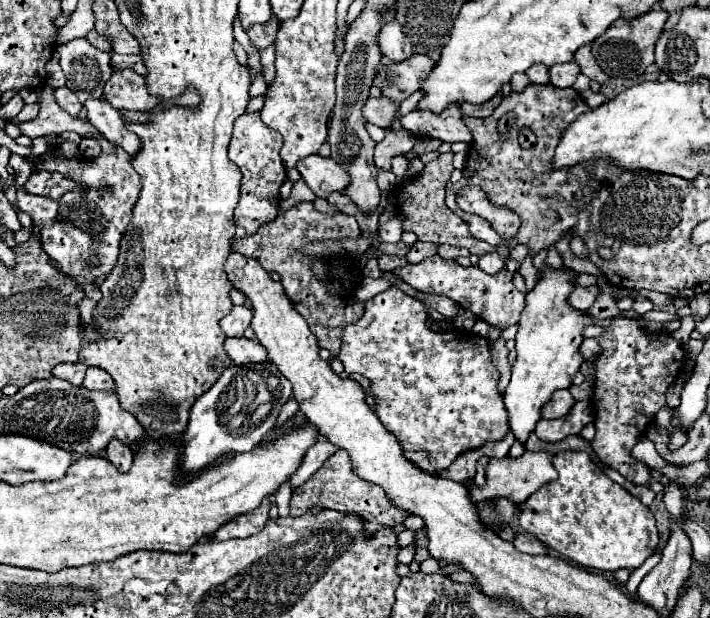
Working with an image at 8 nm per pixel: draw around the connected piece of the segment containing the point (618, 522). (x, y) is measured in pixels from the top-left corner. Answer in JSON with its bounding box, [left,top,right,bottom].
[519,451,659,569]

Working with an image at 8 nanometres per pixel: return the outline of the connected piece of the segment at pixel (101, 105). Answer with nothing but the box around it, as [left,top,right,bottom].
[83,97,139,155]

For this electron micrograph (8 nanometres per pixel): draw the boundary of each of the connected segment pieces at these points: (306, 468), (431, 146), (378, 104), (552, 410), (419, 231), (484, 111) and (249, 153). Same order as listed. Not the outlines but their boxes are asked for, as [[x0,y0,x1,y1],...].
[[289,441,339,489],[415,137,443,155],[363,97,397,129],[541,389,575,419],[391,153,509,261],[461,93,503,117],[229,113,287,235]]

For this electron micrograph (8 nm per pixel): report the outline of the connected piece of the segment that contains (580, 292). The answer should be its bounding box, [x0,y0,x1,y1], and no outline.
[571,285,599,309]

